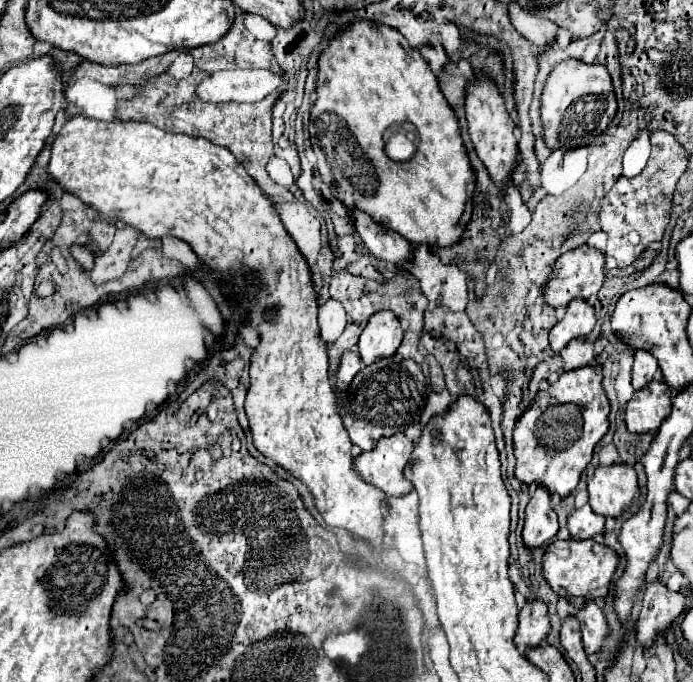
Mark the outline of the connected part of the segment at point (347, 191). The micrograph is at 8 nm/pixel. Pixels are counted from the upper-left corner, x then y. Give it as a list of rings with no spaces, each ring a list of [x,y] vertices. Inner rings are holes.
[[[367,20],[351,22],[343,32],[339,32],[319,56],[315,88],[317,100],[311,108],[309,124],[311,146],[315,150],[317,170],[323,182],[331,186],[333,194],[347,208],[361,208],[349,210],[353,226],[369,252],[385,260],[391,268],[397,268],[399,262],[411,258],[411,244],[427,244],[433,248],[447,248],[455,244],[471,218],[471,192],[475,188],[473,172],[463,148],[455,112],[443,98],[437,76],[421,58],[419,50],[405,50],[403,44],[407,44],[407,40],[397,30]],[[393,122],[411,122],[417,128],[421,142],[415,156],[407,162],[395,162],[385,154],[383,132]]]

